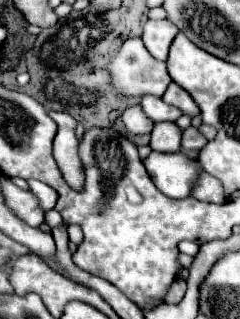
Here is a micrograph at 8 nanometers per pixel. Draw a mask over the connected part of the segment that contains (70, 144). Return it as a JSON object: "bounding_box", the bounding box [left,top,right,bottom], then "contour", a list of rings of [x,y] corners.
{"bounding_box":[50,112,84,190],"contour":[[[50,112],[52,120],[58,124],[58,134],[54,138],[54,156],[62,170],[64,180],[80,190],[84,186],[84,170],[78,158],[78,138],[74,134],[76,120],[66,112]]]}

